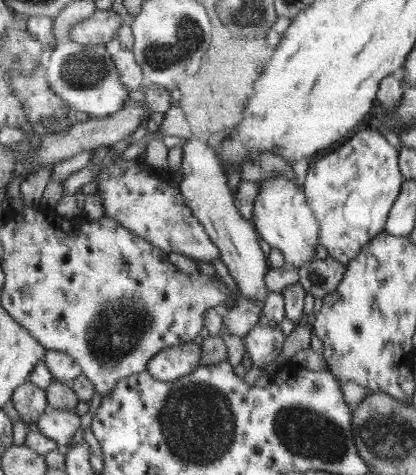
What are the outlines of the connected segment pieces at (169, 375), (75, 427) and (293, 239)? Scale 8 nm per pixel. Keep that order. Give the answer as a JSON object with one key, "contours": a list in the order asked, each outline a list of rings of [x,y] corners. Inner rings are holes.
{"contours":[[[[194,342],[170,347],[149,362],[149,371],[158,380],[174,382],[196,372],[202,365],[203,345]]],[[[50,408],[37,424],[38,428],[48,438],[56,440],[63,448],[72,443],[72,439],[78,434],[78,430],[82,428],[82,416],[78,414],[77,410]]],[[[278,175],[261,181],[261,195],[252,220],[261,236],[284,254],[287,267],[300,270],[316,260],[316,246],[321,244],[321,222],[309,203],[307,192],[292,178]]]]}

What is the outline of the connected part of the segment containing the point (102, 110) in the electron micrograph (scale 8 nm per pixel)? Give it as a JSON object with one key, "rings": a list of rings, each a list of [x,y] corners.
{"rings":[[[70,41],[66,45],[58,45],[50,53],[46,69],[48,76],[50,76],[50,85],[58,93],[58,96],[67,100],[74,111],[87,112],[92,119],[114,115],[130,104],[128,99],[130,98],[130,91],[122,82],[120,69],[107,45],[83,45],[82,43],[76,44],[74,41]]]}

